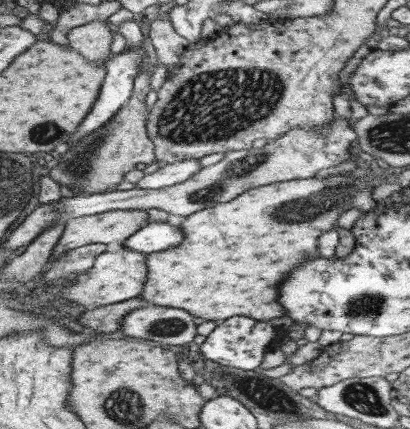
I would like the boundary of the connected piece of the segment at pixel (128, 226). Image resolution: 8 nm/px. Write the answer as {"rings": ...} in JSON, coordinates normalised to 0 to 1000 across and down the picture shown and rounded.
{"rings":[[[273,490],[224,503],[180,506],[159,520],[120,611],[159,597],[168,583],[212,569],[302,569],[307,557],[361,517],[361,497],[351,490]]]}

